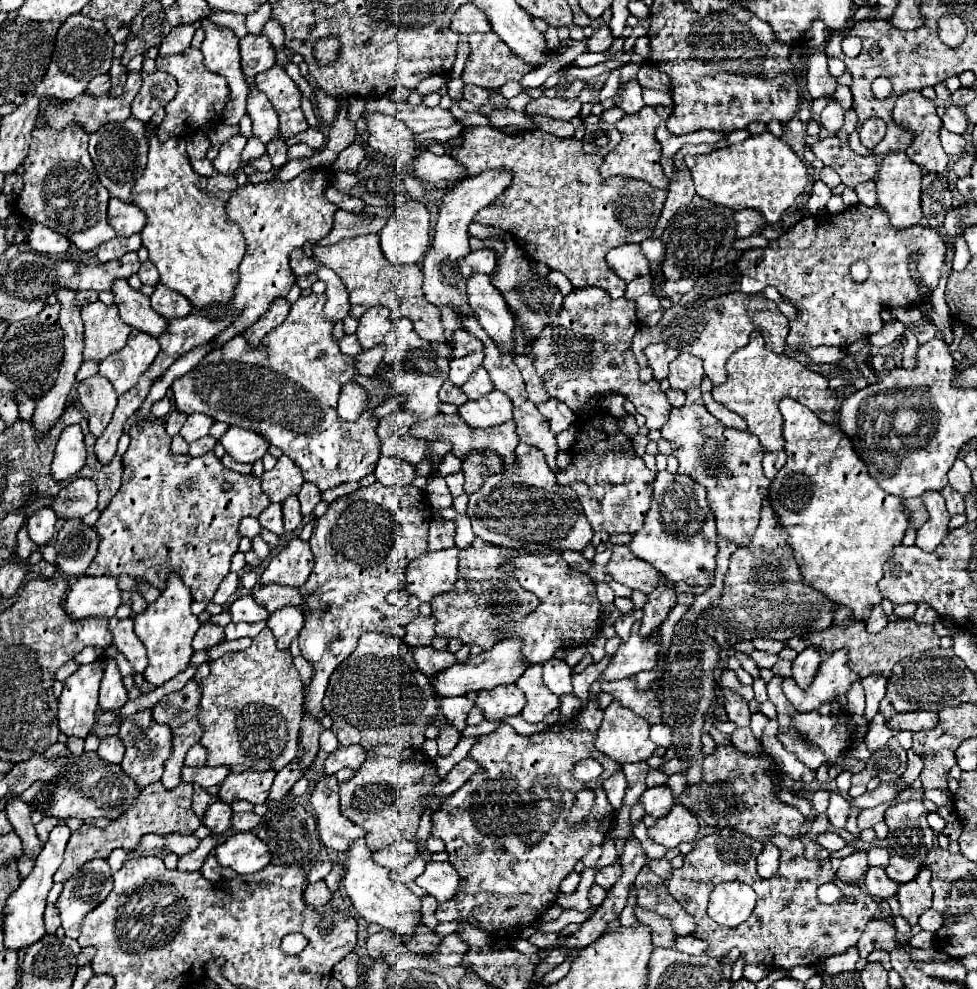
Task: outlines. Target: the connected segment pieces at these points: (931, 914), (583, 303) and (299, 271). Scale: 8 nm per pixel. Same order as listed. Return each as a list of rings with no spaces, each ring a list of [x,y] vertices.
[[[926,910],[926,912],[920,916],[918,924],[920,924],[922,930],[936,932],[936,930],[942,926],[942,914],[940,914],[940,912],[934,912],[934,910]]]
[[[602,288],[572,290],[564,296],[556,326],[550,324],[534,340],[532,364],[544,380],[546,392],[562,400],[574,414],[590,404],[598,394],[618,392],[628,396],[636,412],[646,418],[646,426],[662,428],[668,420],[670,402],[656,380],[641,382],[632,352],[632,338],[638,330],[636,304],[626,298],[612,300]]]
[[[296,248],[296,250],[290,254],[290,266],[292,266],[292,272],[294,272],[296,276],[314,274],[314,272],[316,272],[316,266],[310,264],[310,258],[304,256],[302,248]]]

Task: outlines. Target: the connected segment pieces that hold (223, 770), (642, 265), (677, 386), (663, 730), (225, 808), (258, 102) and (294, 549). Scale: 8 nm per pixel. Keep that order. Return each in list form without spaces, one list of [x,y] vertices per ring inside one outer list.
[[[184,766],[182,768],[182,780],[184,782],[196,782],[200,784],[202,788],[210,788],[210,786],[216,786],[216,784],[222,784],[224,778],[228,776],[230,768],[226,766],[202,766],[202,768],[190,768],[190,766]]]
[[[626,244],[626,246],[618,246],[610,250],[606,254],[606,262],[618,276],[622,276],[624,282],[630,282],[650,272],[648,260],[642,254],[640,244]]]
[[[680,354],[676,360],[670,362],[668,382],[674,390],[686,392],[692,386],[700,386],[702,376],[704,376],[704,370],[702,370],[702,360],[698,356]]]
[[[654,724],[654,726],[650,726],[650,738],[652,738],[654,744],[668,748],[670,740],[672,740],[672,734],[664,724]]]
[[[218,800],[206,808],[204,818],[202,818],[202,826],[212,830],[214,834],[222,834],[224,830],[230,828],[230,816],[232,816],[230,806],[226,802]]]
[[[250,90],[248,94],[248,116],[252,118],[252,136],[260,138],[264,144],[270,144],[280,136],[278,130],[278,114],[266,96],[258,90]]]
[[[292,538],[286,548],[282,548],[276,556],[272,556],[270,564],[262,572],[262,584],[286,584],[286,586],[302,586],[314,566],[314,556],[310,544],[300,538]]]

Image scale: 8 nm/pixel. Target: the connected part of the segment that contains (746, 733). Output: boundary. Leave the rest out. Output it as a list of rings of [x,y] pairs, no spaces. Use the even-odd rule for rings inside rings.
[[[736,728],[730,740],[732,740],[732,746],[742,754],[750,754],[750,756],[762,754],[762,744],[754,738],[750,728]]]

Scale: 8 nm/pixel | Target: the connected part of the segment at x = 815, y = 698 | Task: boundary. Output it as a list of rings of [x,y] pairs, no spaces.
[[[834,652],[822,662],[814,682],[804,690],[798,688],[792,678],[786,678],[782,682],[782,690],[788,690],[790,704],[798,712],[810,712],[818,710],[820,704],[832,702],[838,696],[846,694],[850,684],[858,680],[858,676],[848,668],[846,662],[848,662],[846,652]]]

